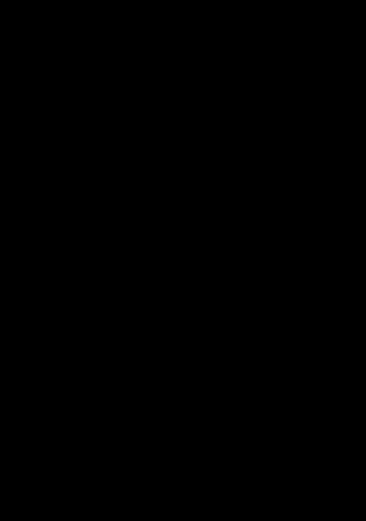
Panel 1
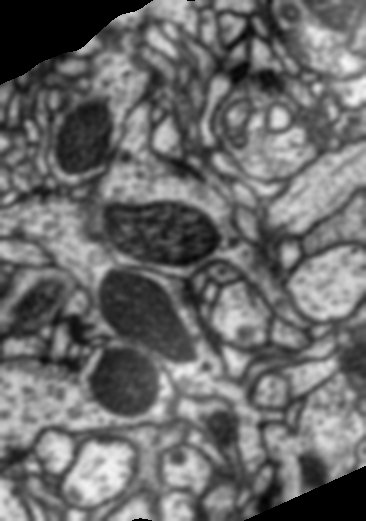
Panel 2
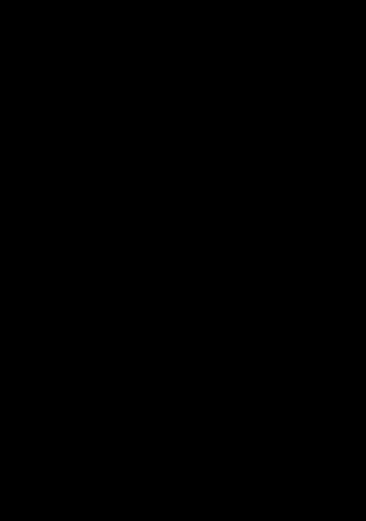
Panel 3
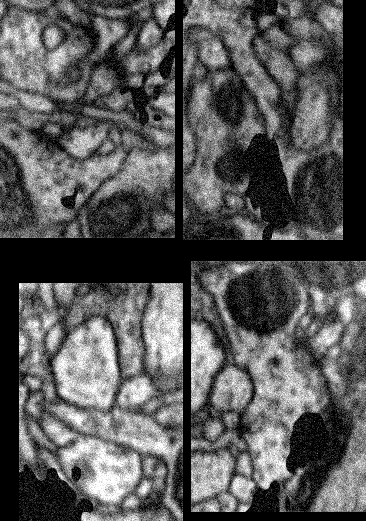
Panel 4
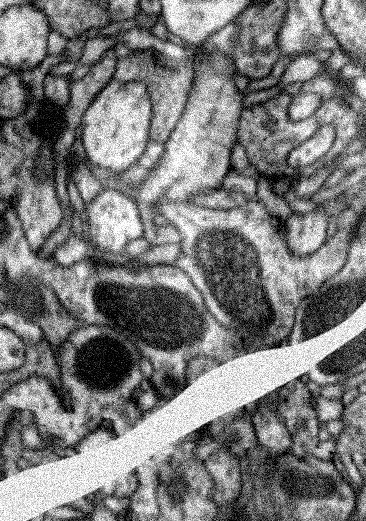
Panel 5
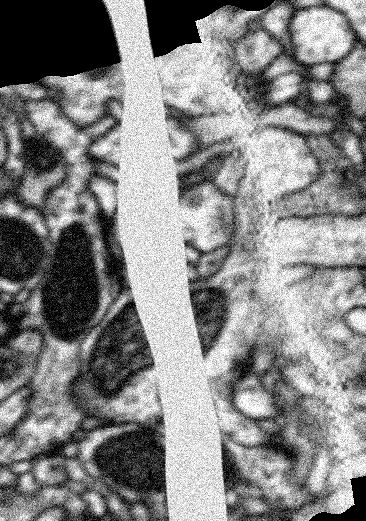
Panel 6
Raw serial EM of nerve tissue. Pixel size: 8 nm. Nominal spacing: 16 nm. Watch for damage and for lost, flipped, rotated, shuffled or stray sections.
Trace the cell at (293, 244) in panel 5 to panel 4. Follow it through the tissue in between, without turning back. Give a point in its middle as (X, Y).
(79, 143)

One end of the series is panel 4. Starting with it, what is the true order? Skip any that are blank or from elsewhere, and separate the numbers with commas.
4, 2, 6, 5

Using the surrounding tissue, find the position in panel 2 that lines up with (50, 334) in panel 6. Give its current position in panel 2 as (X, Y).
(97, 293)

